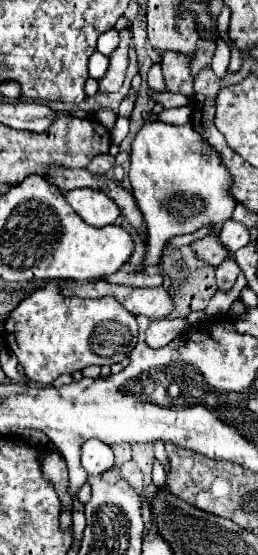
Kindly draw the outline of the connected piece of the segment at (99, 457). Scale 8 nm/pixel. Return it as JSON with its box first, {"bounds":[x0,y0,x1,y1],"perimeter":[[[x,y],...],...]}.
{"bounds":[82,439,114,475],"perimeter":[[[90,439],[82,445],[82,467],[88,475],[100,475],[114,467],[114,455],[108,445],[102,441]]]}

